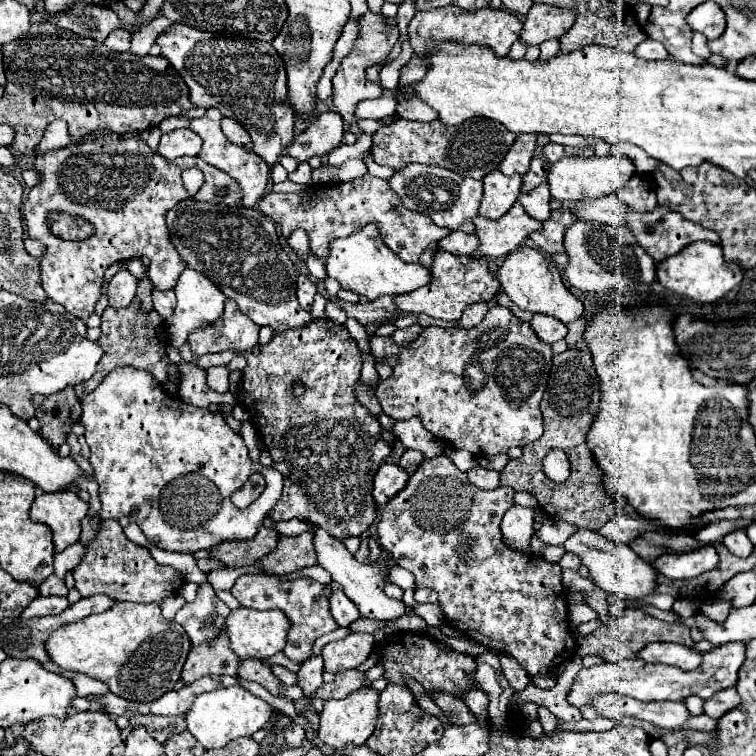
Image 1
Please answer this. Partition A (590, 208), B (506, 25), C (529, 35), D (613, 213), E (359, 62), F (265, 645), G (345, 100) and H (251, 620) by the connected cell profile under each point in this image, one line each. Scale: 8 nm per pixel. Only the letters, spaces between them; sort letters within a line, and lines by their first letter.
A D
B
C
E G
F H

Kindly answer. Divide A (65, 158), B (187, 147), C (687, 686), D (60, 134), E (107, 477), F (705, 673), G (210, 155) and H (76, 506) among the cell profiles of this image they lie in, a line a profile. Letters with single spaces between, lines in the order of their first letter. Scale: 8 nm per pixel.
A
B
C F
D
E
G
H

